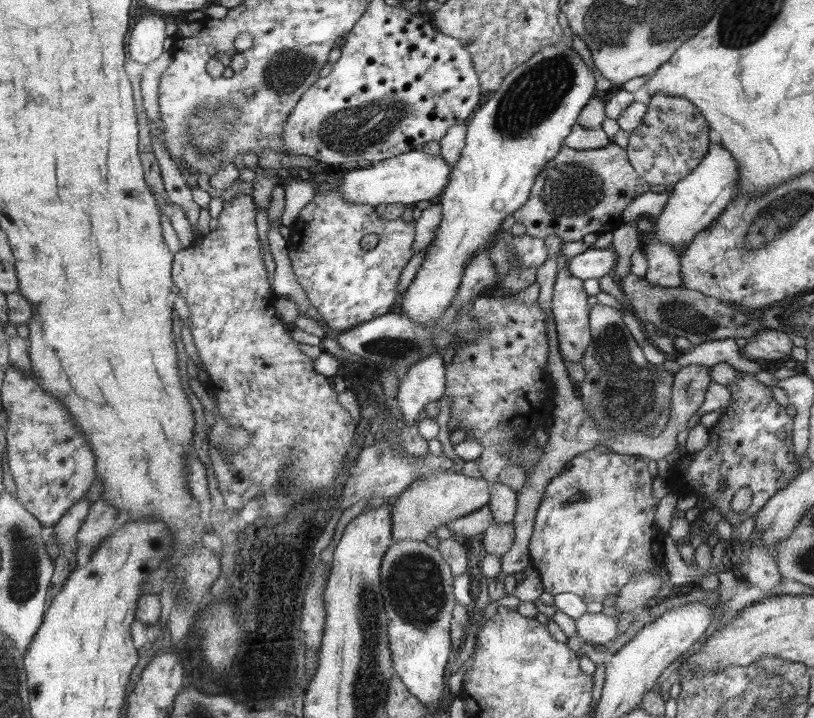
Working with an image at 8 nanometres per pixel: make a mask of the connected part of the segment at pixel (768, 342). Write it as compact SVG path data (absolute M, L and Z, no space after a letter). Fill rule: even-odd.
M765 329L754 339L749 340L744 348L741 348L743 350L742 358L756 362L758 359L780 360L786 354L791 354L792 348L795 347L791 339L792 336L784 332Z

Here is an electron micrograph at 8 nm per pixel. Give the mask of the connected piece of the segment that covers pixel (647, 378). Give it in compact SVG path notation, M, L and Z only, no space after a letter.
M597 303L589 311L589 328L592 331L593 343L585 350L585 356L581 361L586 375L583 382L576 383L575 391L597 422L598 430L612 432L612 436L633 432L655 432L655 424L661 412L672 406L673 382L676 377L672 372L667 372L664 366L655 366L647 362L642 349L625 326L620 310Z

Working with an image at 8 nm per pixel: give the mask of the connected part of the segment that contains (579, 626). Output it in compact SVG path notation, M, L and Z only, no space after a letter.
M586 613L575 620L576 634L581 642L605 645L618 634L617 619L603 613Z

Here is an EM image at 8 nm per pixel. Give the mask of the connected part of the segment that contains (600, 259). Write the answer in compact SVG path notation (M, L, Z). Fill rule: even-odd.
M611 247L588 248L583 253L568 258L569 270L582 280L589 278L602 278L611 275L615 268L615 252Z

